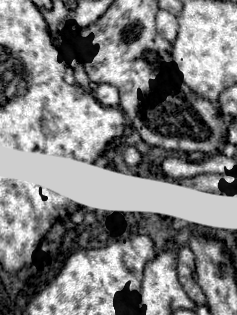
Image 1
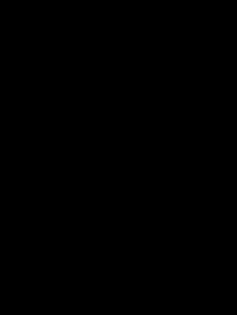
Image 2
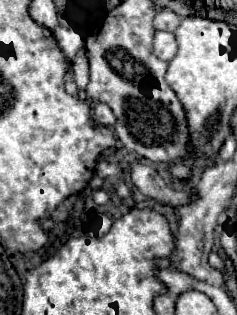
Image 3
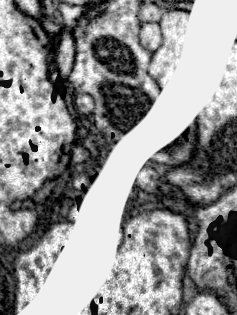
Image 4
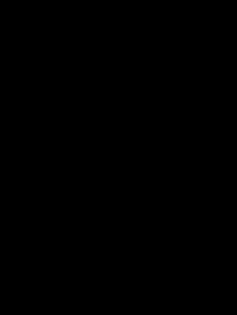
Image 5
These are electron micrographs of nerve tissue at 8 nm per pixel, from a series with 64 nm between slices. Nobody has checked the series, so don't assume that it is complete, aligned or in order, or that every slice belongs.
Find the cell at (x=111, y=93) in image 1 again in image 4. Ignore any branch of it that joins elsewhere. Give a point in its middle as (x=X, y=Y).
(x=85, y=105)

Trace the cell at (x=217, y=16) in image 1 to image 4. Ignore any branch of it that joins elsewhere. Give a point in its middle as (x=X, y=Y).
(x=234, y=91)

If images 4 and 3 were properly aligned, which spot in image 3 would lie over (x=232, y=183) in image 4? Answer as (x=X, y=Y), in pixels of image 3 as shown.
(x=211, y=169)

